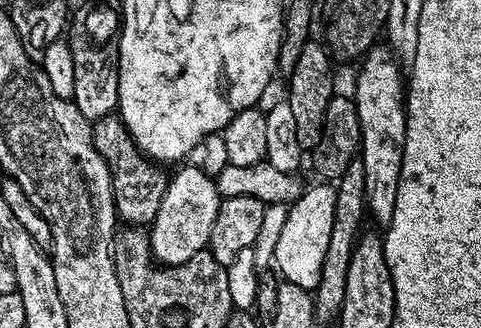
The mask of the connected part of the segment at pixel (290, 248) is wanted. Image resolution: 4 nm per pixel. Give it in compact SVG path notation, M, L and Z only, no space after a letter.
M320 180L317 181L317 186L312 186L303 191L300 197L296 199L295 202L291 203L288 206L288 215L286 216L286 224L282 224L282 236L278 236L278 244L276 245L276 252L274 255L274 266L277 266L279 277L283 279L285 282L289 282L290 284L298 284L299 286L303 286L305 288L315 287L316 280L322 276L322 260L324 259L324 246L326 244L330 244L330 228L332 227L332 213L334 212L334 200L336 199L335 189L327 181Z

